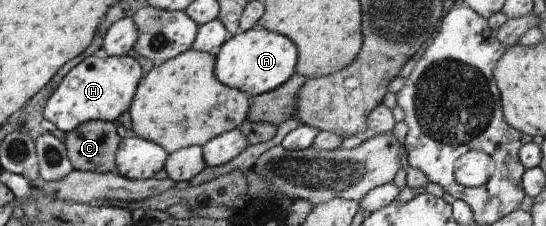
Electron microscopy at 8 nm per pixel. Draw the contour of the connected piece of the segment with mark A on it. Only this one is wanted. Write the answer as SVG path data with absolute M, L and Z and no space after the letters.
M255 24L246 32L233 35L221 44L214 58L213 76L224 86L253 98L278 88L291 78L297 64L297 48L287 36Z

